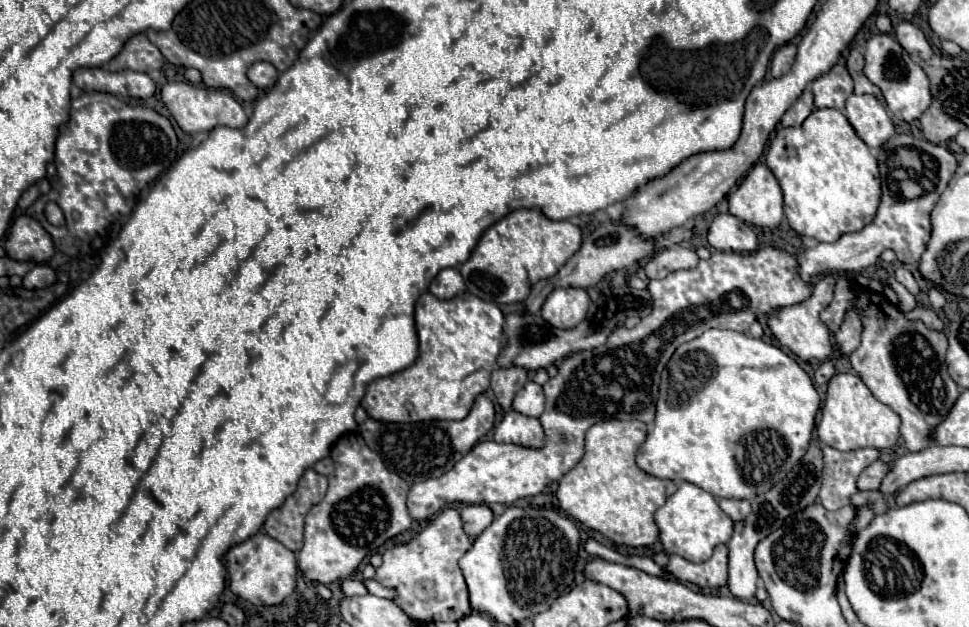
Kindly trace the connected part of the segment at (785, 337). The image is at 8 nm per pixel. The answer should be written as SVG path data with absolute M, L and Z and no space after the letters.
M825 275L817 285L815 285L815 291L813 295L803 301L803 303L797 303L797 305L787 305L787 307L781 307L777 313L769 313L769 319L767 319L767 325L769 329L773 331L773 335L777 337L777 341L785 347L789 347L791 351L795 351L795 355L799 355L803 361L809 361L809 363L819 363L819 361L825 361L833 355L833 343L831 343L831 333L827 331L827 327L821 323L819 319L819 311L825 309L831 301L831 277Z

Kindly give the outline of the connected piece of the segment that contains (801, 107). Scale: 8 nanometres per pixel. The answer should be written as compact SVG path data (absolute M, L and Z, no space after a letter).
M809 87L803 91L803 95L795 101L795 105L781 117L781 125L783 127L799 127L813 111L813 93L809 91Z

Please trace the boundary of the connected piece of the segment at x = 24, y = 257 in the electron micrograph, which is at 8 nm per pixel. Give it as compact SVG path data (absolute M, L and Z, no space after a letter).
M27 215L13 221L5 239L5 251L11 259L31 263L47 263L55 253L51 235L37 223L37 219Z

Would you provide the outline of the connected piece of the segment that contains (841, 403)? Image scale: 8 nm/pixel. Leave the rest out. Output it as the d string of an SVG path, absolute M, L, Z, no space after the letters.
M837 373L829 381L825 405L821 409L821 423L817 425L817 435L821 443L839 451L853 451L861 447L887 449L893 447L899 439L899 415L877 401L867 385L861 381L861 377Z

